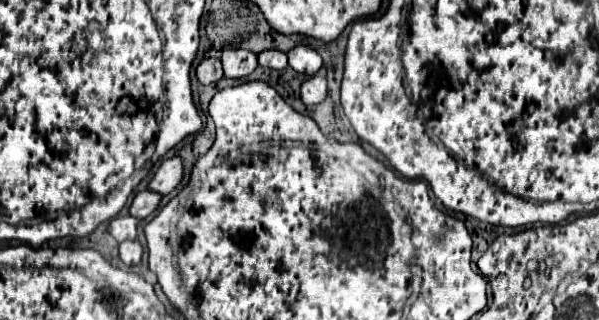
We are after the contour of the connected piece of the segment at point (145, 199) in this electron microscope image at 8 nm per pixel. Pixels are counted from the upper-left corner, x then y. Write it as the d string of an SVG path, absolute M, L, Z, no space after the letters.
M150 189L140 191L140 193L134 197L132 205L130 205L130 215L138 217L138 219L150 217L150 215L158 209L160 199L162 199L162 195L156 193L156 191L150 191Z

